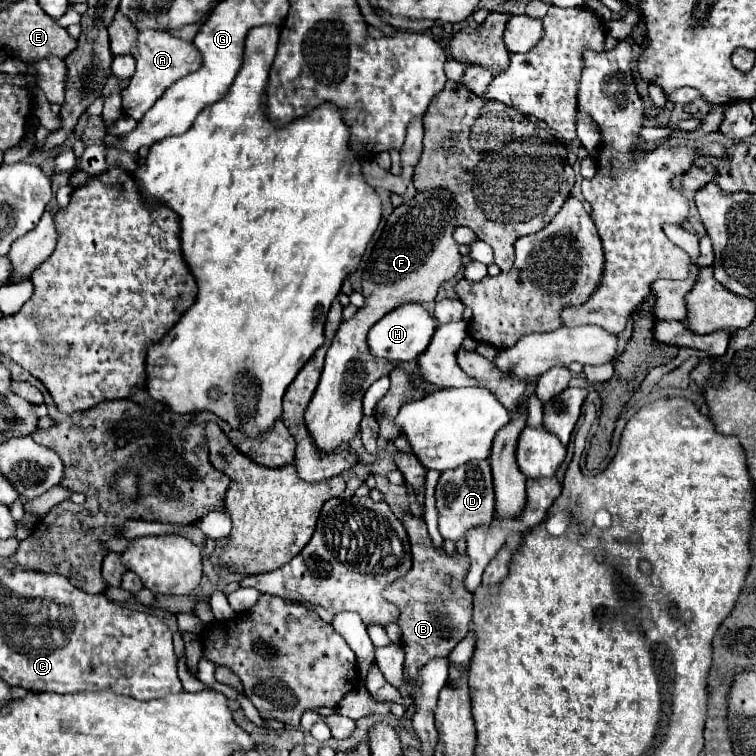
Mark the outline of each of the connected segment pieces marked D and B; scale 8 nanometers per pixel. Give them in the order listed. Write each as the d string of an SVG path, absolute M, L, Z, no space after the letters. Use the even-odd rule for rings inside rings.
M468 462L460 468L442 472L436 486L436 508L438 508L438 528L444 540L460 544L468 530L478 526L488 526L494 518L494 488L490 462Z
M406 516L404 526L412 544L412 570L392 582L384 590L384 598L398 606L402 628L402 648L406 652L406 676L414 678L418 670L436 656L448 656L450 650L468 634L472 618L472 594L462 586L462 578L468 570L468 556L454 554L452 558L444 550L436 550L424 520Z

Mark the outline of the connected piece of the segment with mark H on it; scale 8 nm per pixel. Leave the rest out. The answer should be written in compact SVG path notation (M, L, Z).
M406 302L398 308L394 308L392 312L388 312L382 320L378 320L368 334L368 346L370 352L374 356L392 360L392 362L400 362L400 360L414 360L418 358L426 346L430 344L430 338L434 334L436 326L434 326L434 318L422 308L422 304L418 302Z

